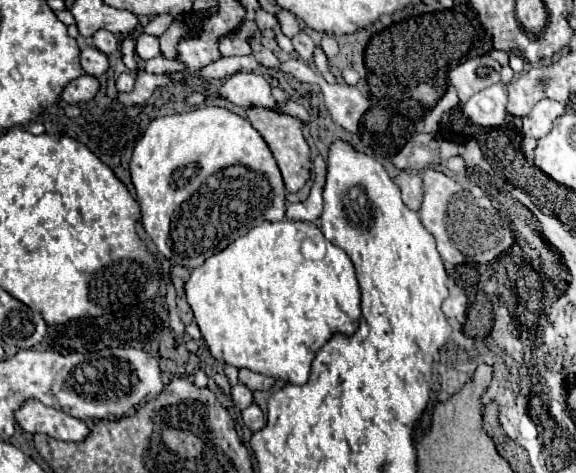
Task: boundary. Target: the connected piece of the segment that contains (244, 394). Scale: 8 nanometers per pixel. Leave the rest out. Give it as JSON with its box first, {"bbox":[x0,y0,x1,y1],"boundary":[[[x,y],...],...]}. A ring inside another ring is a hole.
{"bbox":[231,384,253,410],"boundary":[[[243,384],[233,386],[231,388],[231,396],[233,396],[233,402],[237,404],[239,410],[245,410],[247,406],[253,404],[253,392],[247,386],[243,386]]]}

